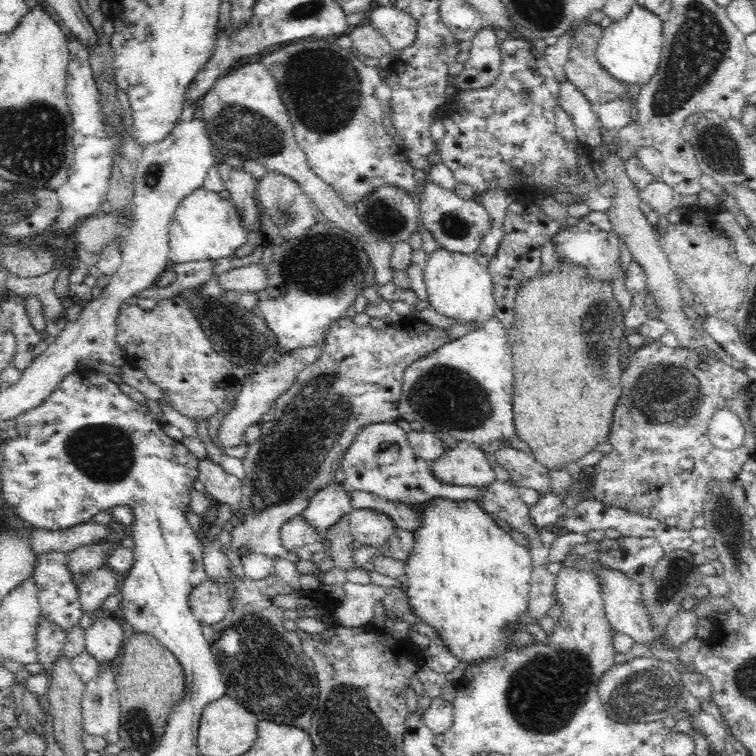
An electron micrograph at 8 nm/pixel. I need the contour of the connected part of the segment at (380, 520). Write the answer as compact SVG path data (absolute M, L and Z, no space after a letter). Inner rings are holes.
M353 509L349 519L351 534L362 546L384 545L397 528L388 515L374 509Z

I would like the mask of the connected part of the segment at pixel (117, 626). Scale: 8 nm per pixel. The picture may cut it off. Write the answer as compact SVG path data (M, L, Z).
M108 612L98 614L85 630L85 648L98 664L115 665L123 648L127 629Z

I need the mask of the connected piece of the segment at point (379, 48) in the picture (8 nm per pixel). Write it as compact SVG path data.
M369 22L350 28L346 34L352 40L353 50L368 58L380 59L393 50L388 39Z

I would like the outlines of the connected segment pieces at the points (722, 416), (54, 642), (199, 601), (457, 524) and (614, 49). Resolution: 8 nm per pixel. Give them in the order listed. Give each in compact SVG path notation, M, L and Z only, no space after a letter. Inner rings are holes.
M718 410L710 420L707 438L722 452L732 453L745 440L743 421L732 410Z
M41 615L35 639L37 642L37 662L41 664L44 674L47 674L53 667L54 660L61 655L62 648L67 642L66 631Z
M206 579L190 592L190 608L198 622L204 626L217 625L228 612L230 583L220 583Z
M438 499L433 503L426 505L420 510L420 517L422 517L422 524L414 533L415 544L410 552L408 560L405 562L405 574L407 576L406 584L407 595L409 596L409 605L413 608L414 616L420 619L420 622L426 622L428 626L432 626L438 636L444 642L445 647L461 661L465 660L470 665L476 665L481 663L482 660L490 660L496 656L500 656L502 652L512 650L512 630L506 631L508 626L512 624L518 624L518 618L520 616L527 615L528 612L528 596L530 594L530 582L531 574L534 568L531 554L528 548L520 546L512 540L512 536L508 532L504 532L491 516L488 516L486 512L478 506L473 500L448 500Z
M636 3L622 20L616 20L603 29L597 45L596 59L604 71L620 82L646 86L661 62L663 19Z

